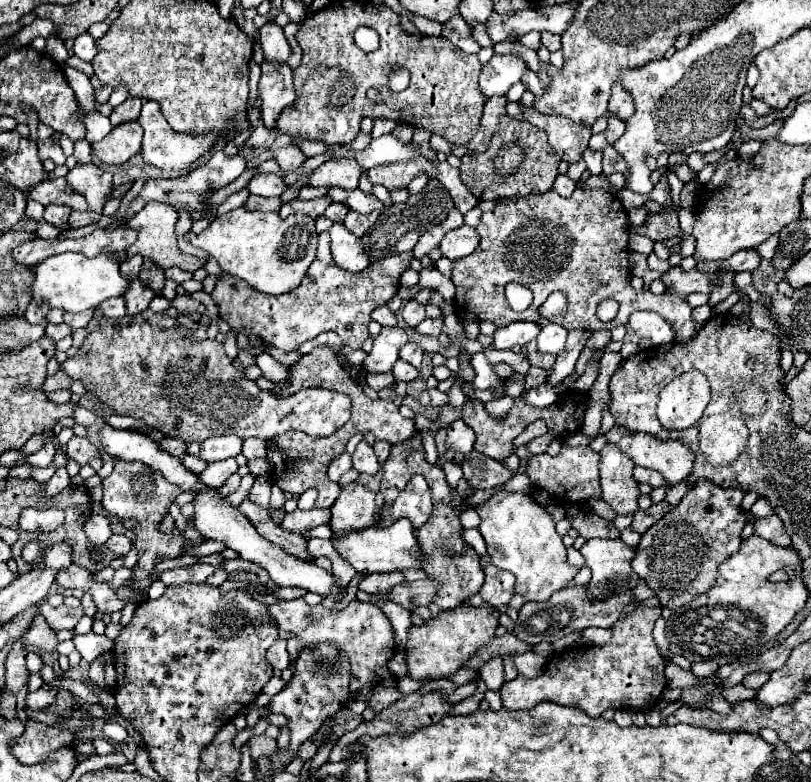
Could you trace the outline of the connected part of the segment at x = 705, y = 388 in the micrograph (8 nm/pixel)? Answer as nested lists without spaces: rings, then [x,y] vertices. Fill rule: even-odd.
[[[698,371],[676,377],[662,389],[657,417],[666,429],[684,430],[695,425],[710,401],[710,385]]]

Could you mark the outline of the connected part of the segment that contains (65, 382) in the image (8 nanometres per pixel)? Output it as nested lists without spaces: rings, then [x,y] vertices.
[[[58,371],[56,375],[46,377],[44,391],[50,393],[50,391],[60,391],[60,389],[70,389],[70,383],[72,383],[72,379],[64,371]]]

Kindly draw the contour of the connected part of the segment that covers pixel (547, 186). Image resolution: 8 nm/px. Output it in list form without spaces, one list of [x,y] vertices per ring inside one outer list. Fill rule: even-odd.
[[[506,115],[506,117],[500,119],[500,131],[492,137],[492,143],[490,143],[490,147],[488,147],[486,153],[476,155],[474,163],[472,163],[472,159],[468,155],[462,157],[460,175],[462,175],[464,185],[474,193],[474,197],[478,201],[484,201],[484,199],[502,199],[502,197],[526,197],[530,193],[546,193],[546,191],[552,189],[552,183],[554,183],[554,179],[558,175],[558,163],[560,163],[560,157],[548,145],[546,133],[540,127],[534,127],[528,121],[510,119]],[[514,139],[516,139],[516,145],[522,147],[524,159],[518,165],[518,169],[506,177],[506,175],[496,173],[492,159],[496,157],[496,151],[500,151],[506,143],[514,143]]]

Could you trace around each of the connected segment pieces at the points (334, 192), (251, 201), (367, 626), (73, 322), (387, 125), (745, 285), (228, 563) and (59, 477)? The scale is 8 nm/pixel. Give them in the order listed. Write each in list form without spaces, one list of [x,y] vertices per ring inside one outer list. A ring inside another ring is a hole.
[[[330,189],[328,195],[332,197],[332,201],[340,201],[340,203],[346,203],[350,209],[354,211],[360,211],[360,213],[372,213],[372,211],[378,211],[382,209],[382,201],[378,201],[374,195],[368,195],[360,189],[354,189],[354,191],[342,191],[342,189]]]
[[[248,195],[246,203],[244,203],[244,209],[248,211],[278,211],[282,205],[280,197],[258,197],[258,195]]]
[[[304,599],[294,601],[276,601],[266,607],[270,621],[278,625],[280,637],[300,639],[300,650],[306,647],[316,647],[324,641],[334,641],[338,649],[348,653],[352,663],[352,683],[350,691],[352,695],[360,695],[364,701],[368,701],[370,707],[376,711],[382,711],[390,707],[394,701],[402,699],[402,693],[396,689],[396,679],[386,669],[386,663],[394,655],[394,631],[390,625],[390,619],[384,615],[384,611],[372,603],[362,601],[350,601],[350,605],[342,611],[332,611],[322,605],[306,605]]]
[[[92,309],[82,311],[82,313],[74,313],[74,315],[72,315],[72,313],[66,313],[66,315],[64,315],[64,323],[70,325],[72,331],[76,331],[76,329],[80,329],[80,327],[86,327],[86,325],[90,323],[92,315],[94,315]]]
[[[375,119],[374,126],[371,132],[372,138],[378,138],[384,134],[391,133],[395,127],[397,126],[397,122],[389,119]]]
[[[736,273],[736,275],[734,275],[734,287],[736,287],[738,293],[750,297],[750,301],[756,301],[756,303],[762,303],[762,305],[766,305],[766,303],[770,301],[766,295],[758,293],[758,291],[754,289],[750,273]]]
[[[237,558],[232,560],[226,560],[224,563],[224,569],[228,573],[239,569],[257,574],[259,570],[261,570],[261,567],[256,563]]]
[[[60,467],[60,469],[56,469],[56,473],[52,475],[52,479],[48,481],[48,483],[44,483],[44,493],[48,495],[48,497],[52,497],[52,495],[56,495],[56,493],[60,493],[64,487],[68,487],[70,485],[70,475],[68,475],[68,471],[66,471],[66,467]]]

